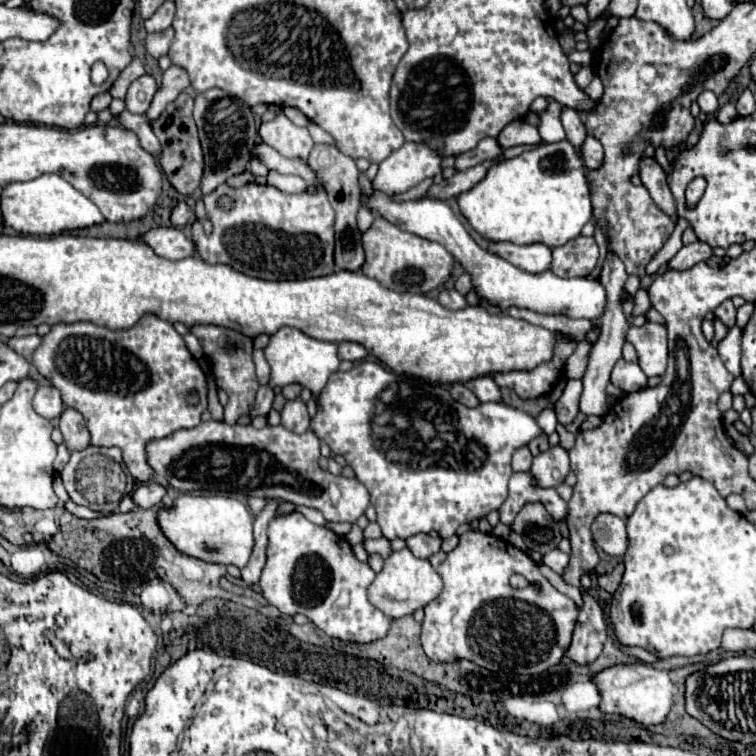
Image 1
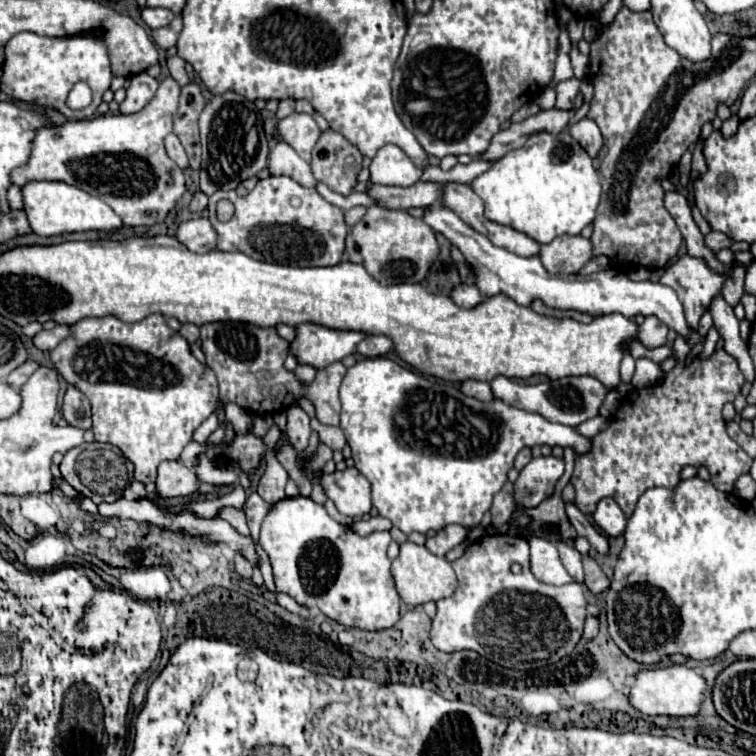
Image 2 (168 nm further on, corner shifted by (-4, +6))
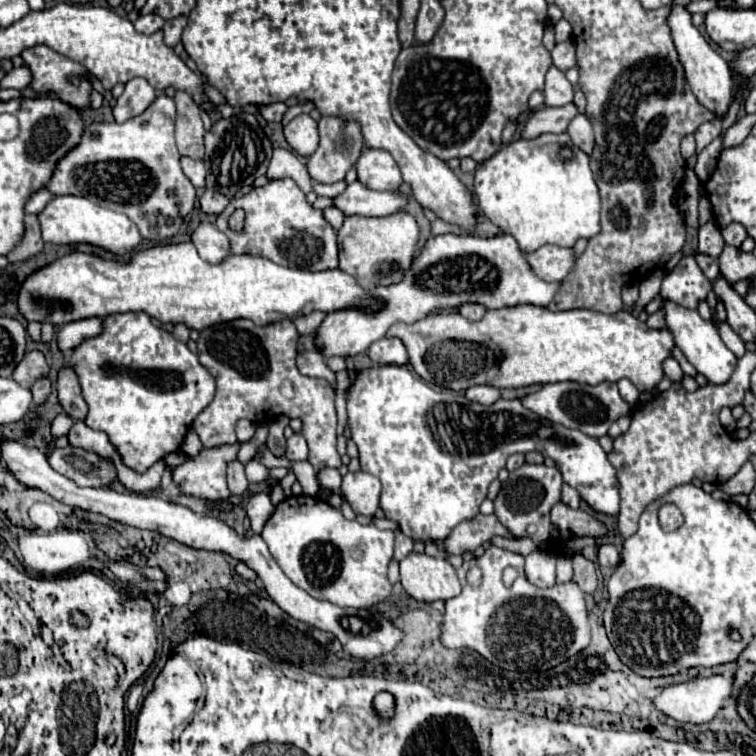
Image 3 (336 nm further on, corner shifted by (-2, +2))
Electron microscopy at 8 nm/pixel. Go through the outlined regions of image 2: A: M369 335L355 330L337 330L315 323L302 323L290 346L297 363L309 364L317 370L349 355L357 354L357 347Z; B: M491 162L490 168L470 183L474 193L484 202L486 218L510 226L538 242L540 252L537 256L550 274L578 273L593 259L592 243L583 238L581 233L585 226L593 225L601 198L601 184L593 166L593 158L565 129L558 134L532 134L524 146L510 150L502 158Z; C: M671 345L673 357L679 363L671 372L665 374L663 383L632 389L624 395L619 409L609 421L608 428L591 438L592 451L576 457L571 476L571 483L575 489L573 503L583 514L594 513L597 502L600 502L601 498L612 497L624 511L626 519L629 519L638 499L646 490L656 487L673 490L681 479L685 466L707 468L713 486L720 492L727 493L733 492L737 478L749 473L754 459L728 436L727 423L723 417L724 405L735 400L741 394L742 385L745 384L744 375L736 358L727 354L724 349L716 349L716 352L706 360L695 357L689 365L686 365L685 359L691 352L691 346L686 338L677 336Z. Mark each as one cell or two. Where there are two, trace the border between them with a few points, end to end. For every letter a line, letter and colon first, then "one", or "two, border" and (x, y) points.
A: one
B: two, border (580, 235), (563, 233), (557, 235), (548, 243), (540, 245)
C: one

